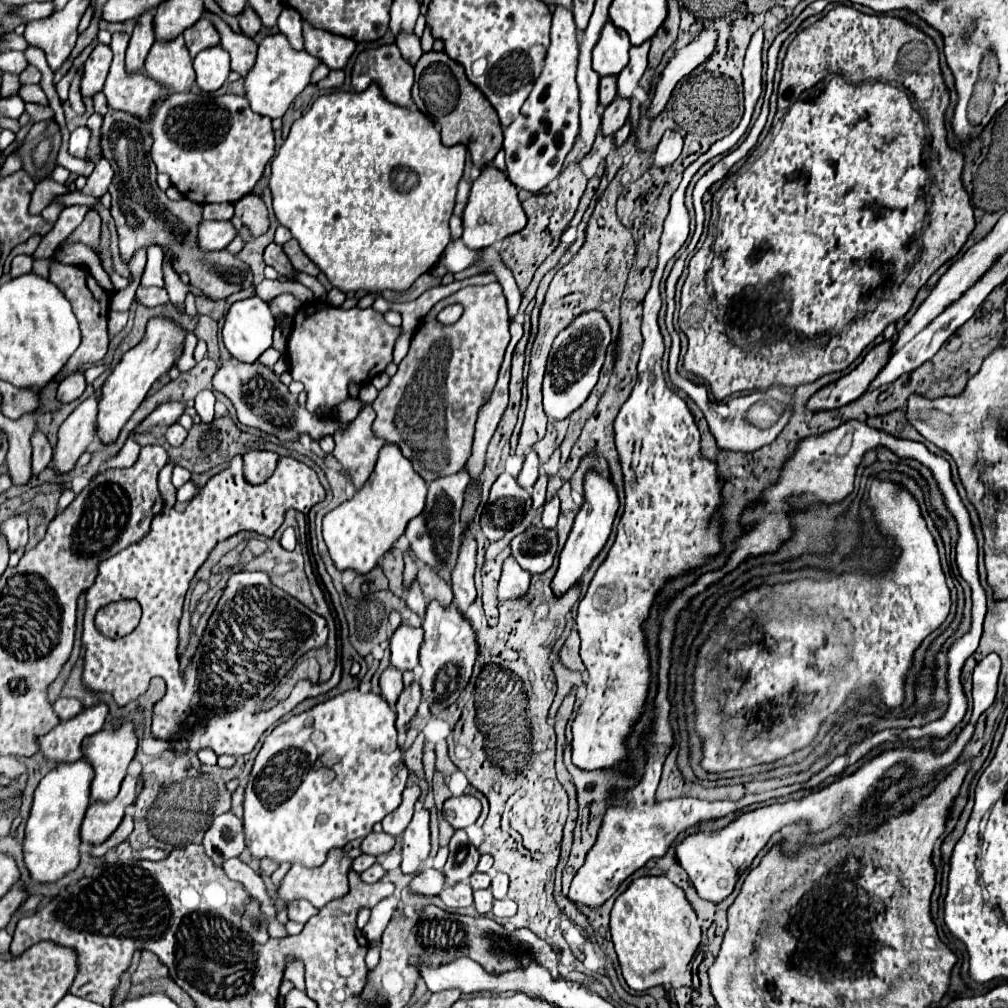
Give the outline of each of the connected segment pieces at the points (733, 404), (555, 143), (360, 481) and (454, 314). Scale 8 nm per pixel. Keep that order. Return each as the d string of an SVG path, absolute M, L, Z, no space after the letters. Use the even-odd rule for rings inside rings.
M754 392L754 394L748 394L748 396L744 396L744 398L730 398L730 400L726 400L726 402L710 402L708 410L704 412L704 418L706 418L708 426L710 426L712 436L716 438L716 444L718 444L722 450L754 452L754 450L758 450L758 448L762 448L762 446L774 442L774 438L782 432L782 428L786 426L788 418L790 418L790 408L786 408L786 412L780 416L780 420L778 420L774 426L766 428L766 430L756 428L756 426L752 426L752 424L746 422L744 414L746 414L746 410L748 410L754 402L760 400L760 394L762 394L762 392ZM714 420L716 420L718 424L714 424ZM710 422L712 422L712 424L710 424Z
M558 6L554 10L550 40L552 42L546 54L544 70L536 80L534 90L524 102L520 116L504 130L508 178L518 188L530 192L540 192L560 174L564 158L570 152L574 138L578 134L578 110L580 110L578 84L576 84L578 42L576 42L576 24L570 8Z
M364 404L358 416L346 424L344 434L340 434L346 440L346 450L334 450L336 460L352 476L356 488L364 486L364 482L374 470L380 448L386 444L382 438L376 438L370 430L374 416L374 408L370 404Z
M454 304L446 307L438 314L438 320L445 325L453 324L456 322L463 313L463 306L460 304Z

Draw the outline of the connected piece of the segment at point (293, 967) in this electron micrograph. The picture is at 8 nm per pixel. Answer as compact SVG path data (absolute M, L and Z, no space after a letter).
M294 958L294 960L288 960L286 962L286 970L284 970L284 978L290 980L294 984L294 988L298 990L305 990L305 978L304 978L304 964Z

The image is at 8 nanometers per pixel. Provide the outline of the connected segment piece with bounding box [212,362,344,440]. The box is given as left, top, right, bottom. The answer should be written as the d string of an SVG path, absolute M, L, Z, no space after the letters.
M244 362L224 364L214 374L212 384L214 384L214 390L226 394L232 400L232 404L236 406L236 412L238 412L238 420L242 424L264 430L268 434L274 434L280 440L296 440L302 432L320 440L322 436L334 434L336 430L340 430L344 426L342 422L336 422L336 420L322 420L322 422L314 420L306 410L298 410L300 406L298 406L296 398L290 394L288 386L284 386L278 380L278 376L274 374L272 368L268 368L264 364L258 364L258 362L252 362L252 364L244 364Z

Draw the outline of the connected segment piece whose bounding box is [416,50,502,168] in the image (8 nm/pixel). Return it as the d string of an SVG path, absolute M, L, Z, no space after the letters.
M424 52L420 56L420 60L416 62L416 76L420 76L420 72L424 68L428 68L430 64L434 62L442 62L446 66L450 66L456 82L458 82L458 100L456 100L456 106L452 112L444 114L444 116L434 116L434 122L440 124L442 128L442 142L446 146L454 146L454 144L464 144L470 154L472 154L472 160L478 168L486 166L488 162L492 162L492 158L496 156L496 152L502 148L502 126L500 126L500 120L496 116L496 110L492 108L492 104L488 104L488 98L484 98L484 94L480 92L480 88L476 88L464 74L464 68L462 64L458 64L456 60L452 60L448 54L444 52Z

